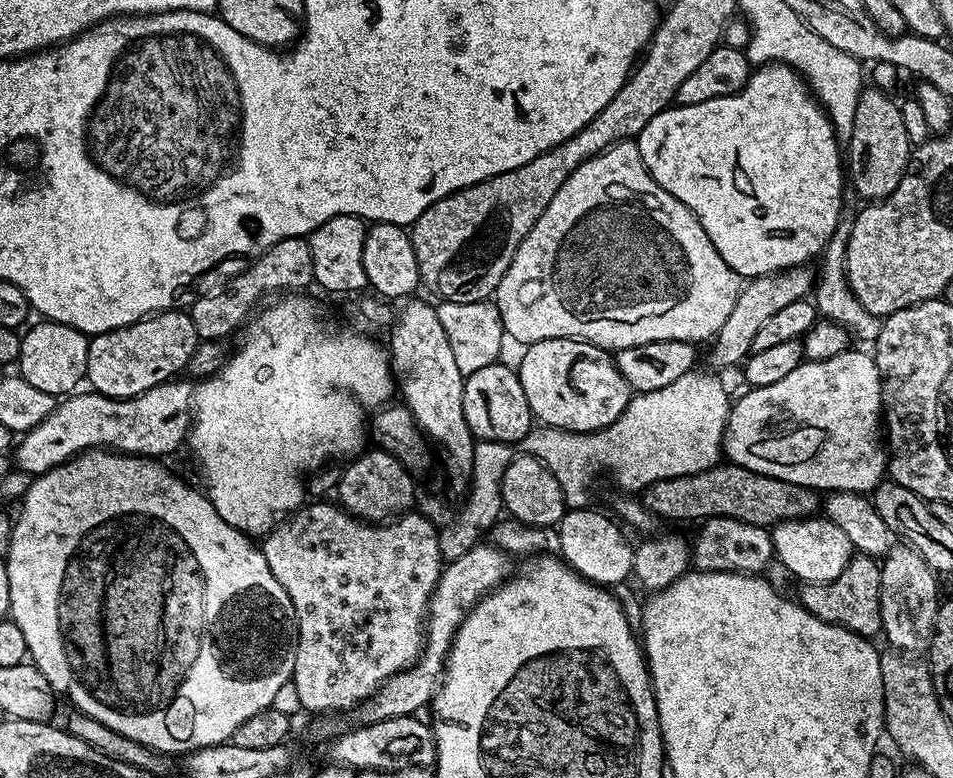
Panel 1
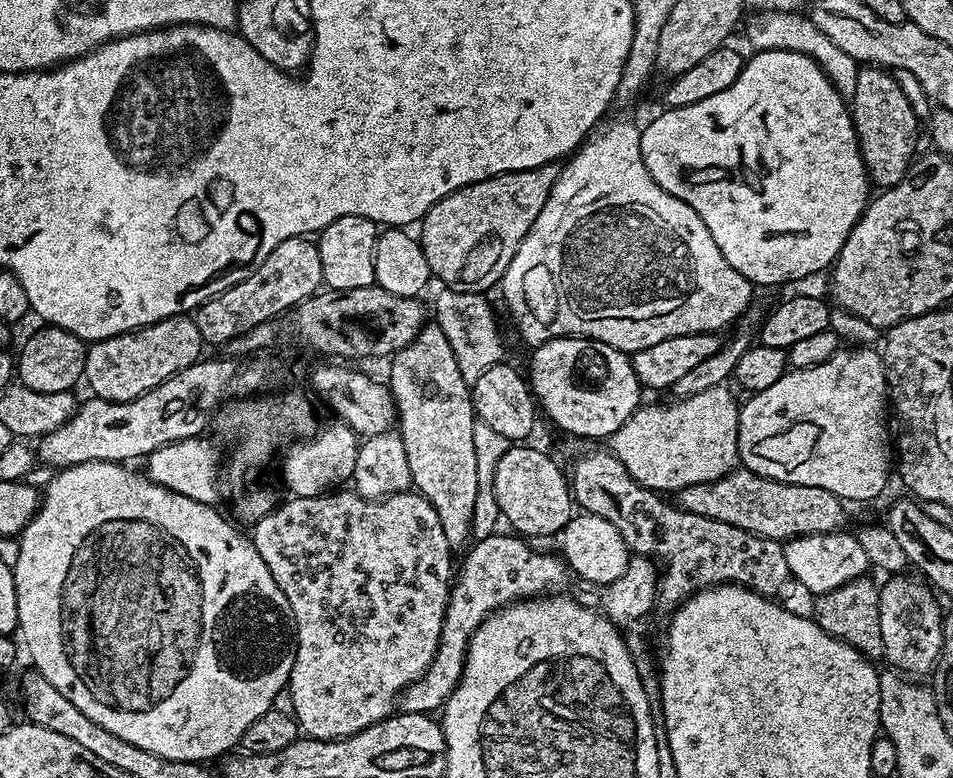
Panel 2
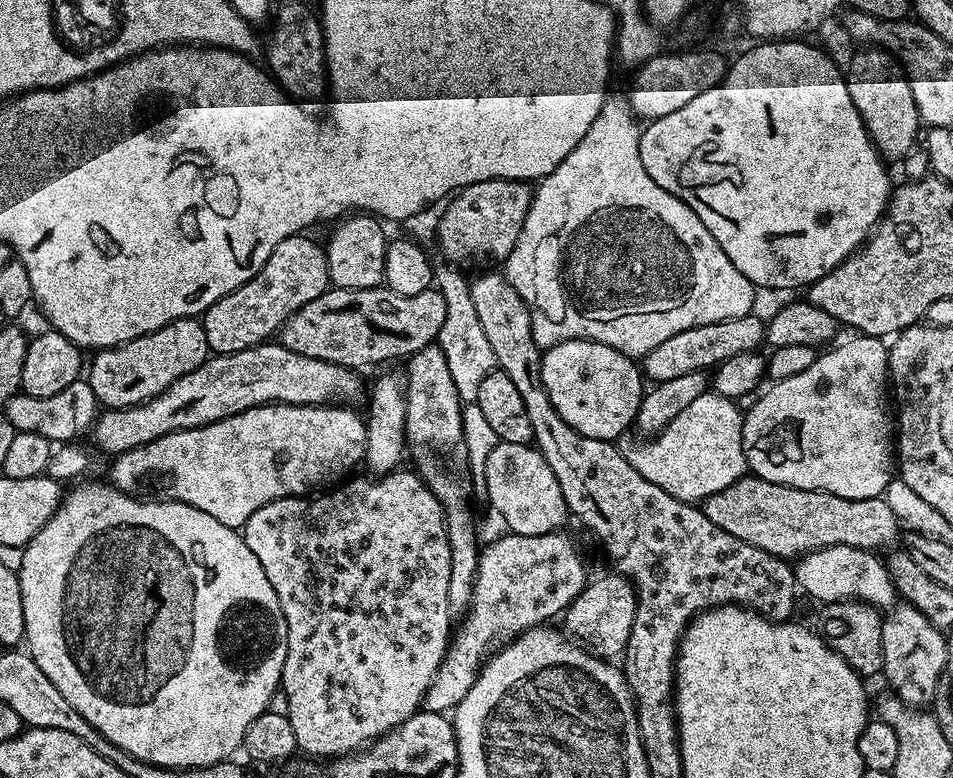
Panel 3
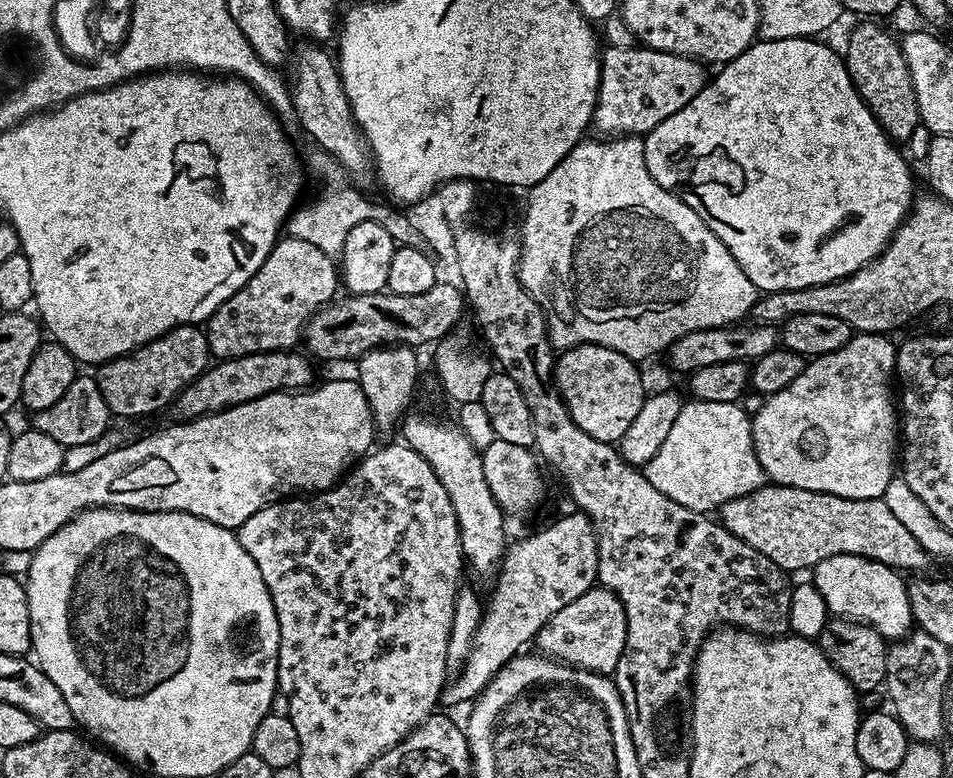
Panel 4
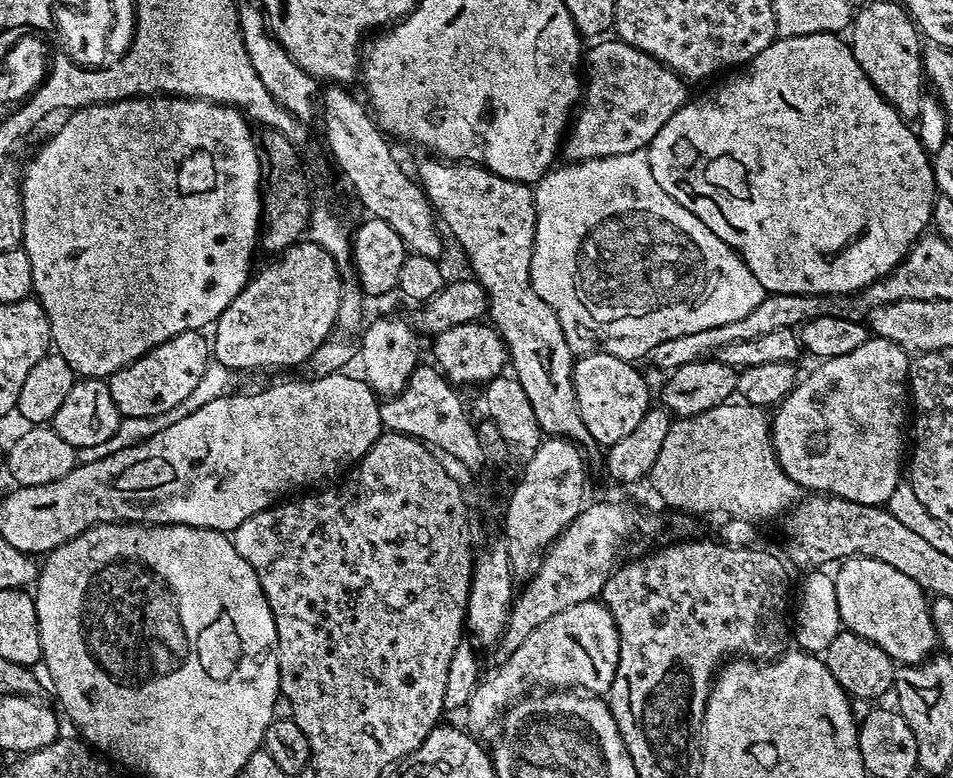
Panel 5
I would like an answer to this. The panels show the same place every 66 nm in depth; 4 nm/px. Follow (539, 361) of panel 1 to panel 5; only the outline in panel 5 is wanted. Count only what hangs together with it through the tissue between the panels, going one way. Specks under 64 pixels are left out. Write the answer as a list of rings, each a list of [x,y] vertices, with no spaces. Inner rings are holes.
[[[590,352],[581,355],[572,365],[574,394],[578,398],[578,410],[590,438],[597,445],[607,446],[626,438],[638,422],[648,413],[648,384],[644,376],[623,356]]]

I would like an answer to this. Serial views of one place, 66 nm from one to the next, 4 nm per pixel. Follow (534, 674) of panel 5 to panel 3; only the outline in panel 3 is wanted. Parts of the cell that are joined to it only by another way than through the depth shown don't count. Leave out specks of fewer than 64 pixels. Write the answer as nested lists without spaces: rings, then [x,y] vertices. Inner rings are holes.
[[[619,574],[600,576],[584,585],[578,598],[563,613],[563,627],[573,632],[577,641],[591,646],[601,657],[616,658],[623,653],[636,613],[636,587],[631,580]]]

